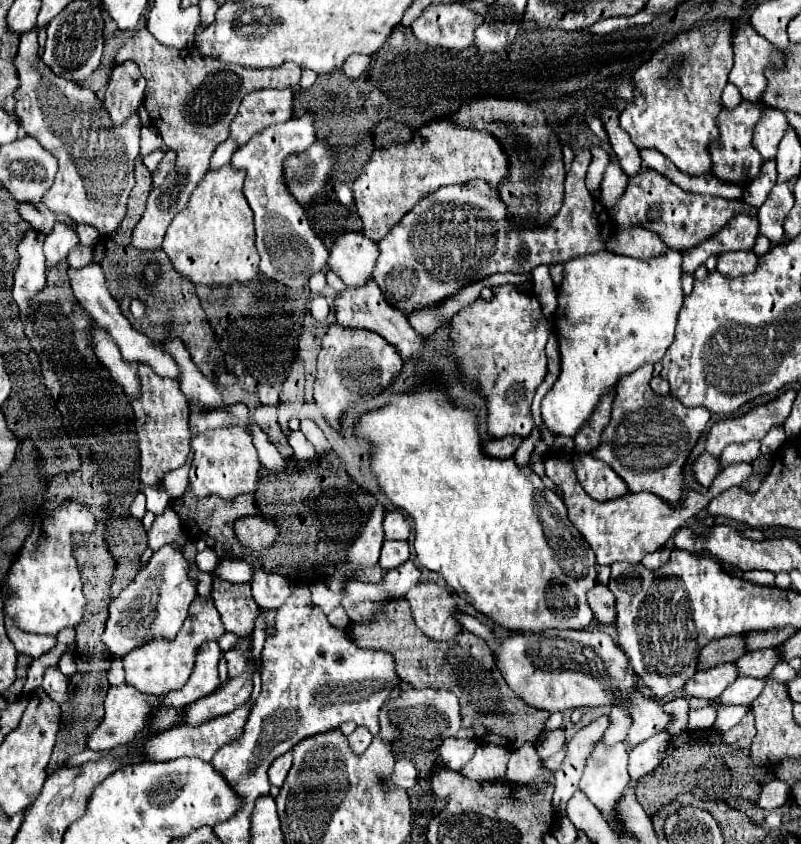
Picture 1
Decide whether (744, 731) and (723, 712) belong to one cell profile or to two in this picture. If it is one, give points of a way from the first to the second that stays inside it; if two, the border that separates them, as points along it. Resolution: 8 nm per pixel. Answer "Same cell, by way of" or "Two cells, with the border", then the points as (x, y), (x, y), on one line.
Two cells, with the border (722, 733), (728, 732), (730, 729), (732, 729), (732, 727), (735, 727), (744, 718), (744, 715), (747, 715), (749, 712), (751, 712)

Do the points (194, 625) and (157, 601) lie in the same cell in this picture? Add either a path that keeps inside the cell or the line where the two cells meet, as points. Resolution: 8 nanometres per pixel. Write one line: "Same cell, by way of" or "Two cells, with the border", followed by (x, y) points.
Two cells, with the border (122, 659), (130, 651), (150, 643), (154, 639), (164, 638), (166, 641), (173, 641), (180, 632), (184, 621), (188, 618), (190, 605), (199, 596)

